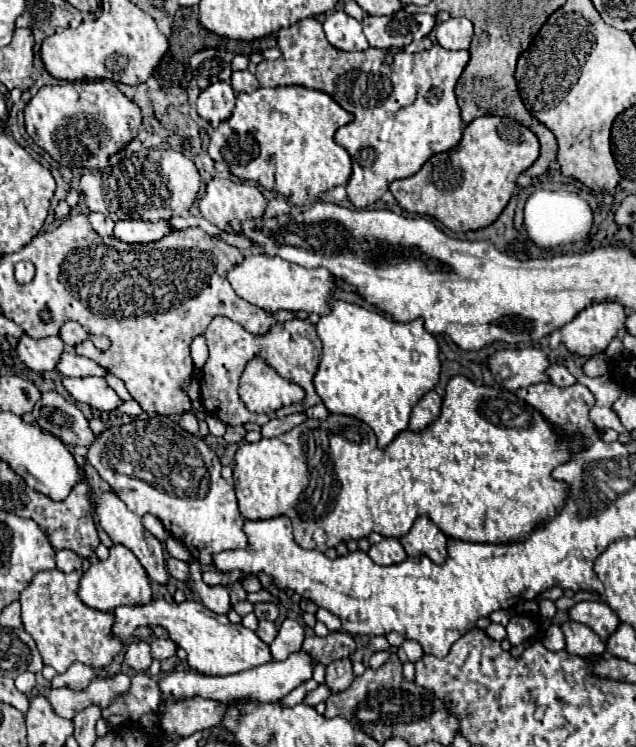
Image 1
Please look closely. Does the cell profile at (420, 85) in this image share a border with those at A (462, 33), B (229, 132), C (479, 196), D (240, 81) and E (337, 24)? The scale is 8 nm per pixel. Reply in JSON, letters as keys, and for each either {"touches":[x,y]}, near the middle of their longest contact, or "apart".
{"A":{"touches":[448,49]},"B":{"touches":[338,128]},"C":{"touches":[428,159]},"D":{"touches":[257,80]},"E":{"touches":[338,47]}}

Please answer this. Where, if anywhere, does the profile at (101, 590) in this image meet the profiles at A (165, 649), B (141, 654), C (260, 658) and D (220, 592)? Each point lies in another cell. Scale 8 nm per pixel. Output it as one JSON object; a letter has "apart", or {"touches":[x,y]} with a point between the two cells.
{"A":"apart","B":"apart","C":{"touches":[131,605]},"D":"apart"}

